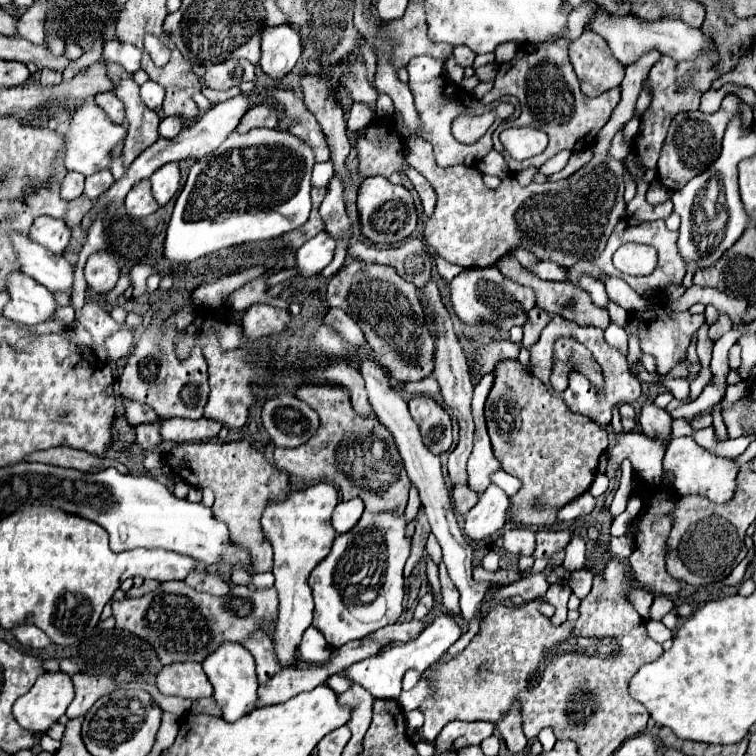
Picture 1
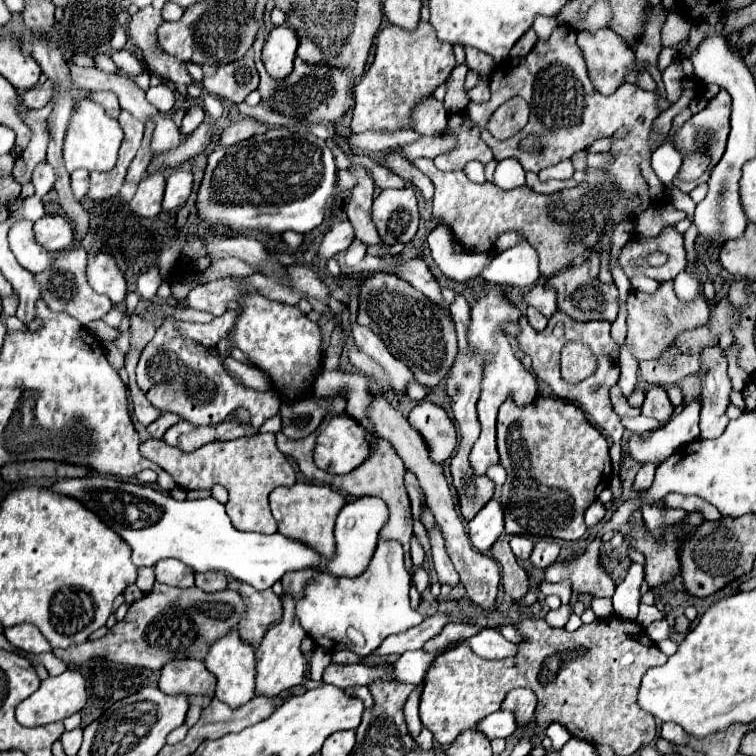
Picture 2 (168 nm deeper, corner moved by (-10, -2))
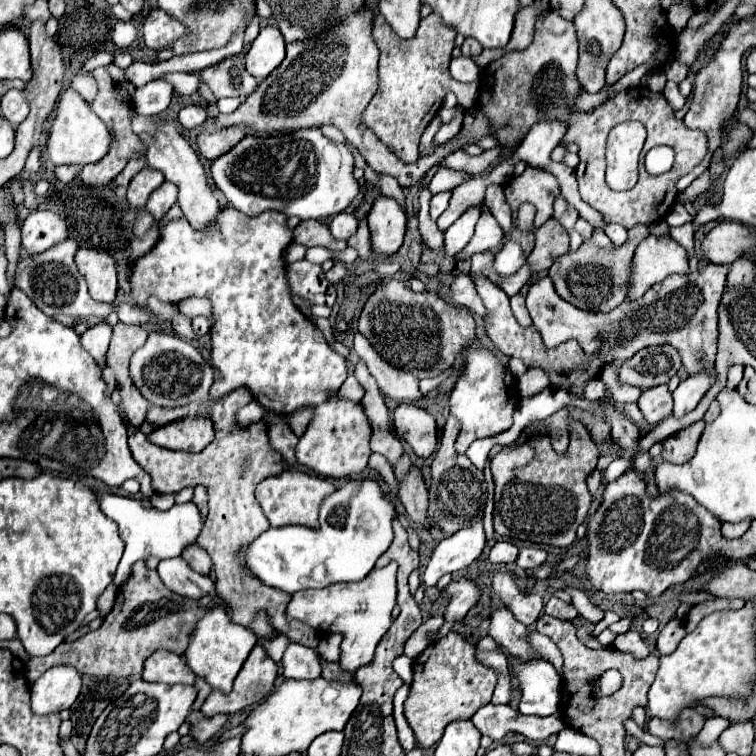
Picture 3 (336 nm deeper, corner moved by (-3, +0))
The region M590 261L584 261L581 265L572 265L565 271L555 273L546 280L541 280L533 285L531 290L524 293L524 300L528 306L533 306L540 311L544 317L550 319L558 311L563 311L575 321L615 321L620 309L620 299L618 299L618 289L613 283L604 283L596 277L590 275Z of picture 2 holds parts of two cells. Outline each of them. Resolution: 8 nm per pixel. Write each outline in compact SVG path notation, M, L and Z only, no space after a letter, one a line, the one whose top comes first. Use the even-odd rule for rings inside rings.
M584 261L581 265L572 265L565 271L555 273L547 278L547 286L556 290L557 304L559 311L568 314L575 321L615 321L620 309L620 299L618 299L618 289L613 283L604 283L596 277L590 275L590 261Z
M541 280L533 285L531 290L524 293L524 300L528 306L533 306L544 317L550 319L559 311L556 290L547 286L546 280Z

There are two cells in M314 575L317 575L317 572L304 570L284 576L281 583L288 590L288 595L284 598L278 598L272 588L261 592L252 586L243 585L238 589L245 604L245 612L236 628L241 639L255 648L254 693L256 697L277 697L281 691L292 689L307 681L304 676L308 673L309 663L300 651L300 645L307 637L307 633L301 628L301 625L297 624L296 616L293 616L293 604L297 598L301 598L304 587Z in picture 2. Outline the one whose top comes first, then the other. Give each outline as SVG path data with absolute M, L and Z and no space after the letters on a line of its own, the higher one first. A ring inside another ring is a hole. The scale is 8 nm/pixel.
M311 570L292 572L284 576L283 581L281 581L284 588L288 590L288 595L281 598L284 609L282 620L268 629L260 645L255 648L256 679L254 693L256 697L277 697L281 691L292 689L294 686L307 681L304 676L308 673L309 663L300 651L300 645L307 637L307 633L301 628L301 625L297 624L296 616L293 616L293 604L297 598L301 598L304 587L314 575L317 575L317 572Z
M243 585L238 589L245 604L244 615L240 618L237 631L241 639L257 648L268 629L283 617L283 603L272 588L263 592L252 586Z

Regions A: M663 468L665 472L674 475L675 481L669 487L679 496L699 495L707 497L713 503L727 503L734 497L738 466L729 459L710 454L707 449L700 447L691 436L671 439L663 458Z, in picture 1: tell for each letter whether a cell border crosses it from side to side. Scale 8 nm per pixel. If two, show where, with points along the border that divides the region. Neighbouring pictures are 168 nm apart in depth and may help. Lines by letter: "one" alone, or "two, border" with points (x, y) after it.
A: one

